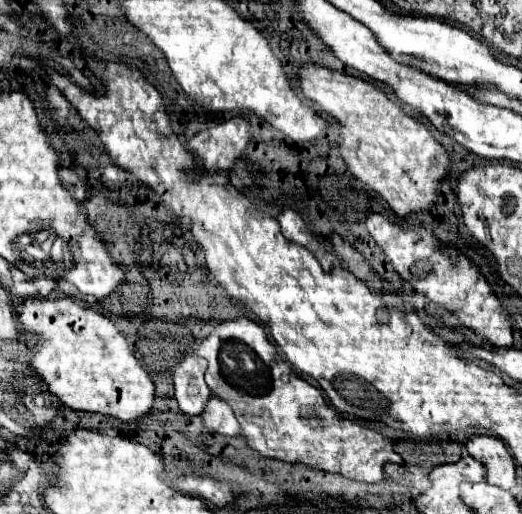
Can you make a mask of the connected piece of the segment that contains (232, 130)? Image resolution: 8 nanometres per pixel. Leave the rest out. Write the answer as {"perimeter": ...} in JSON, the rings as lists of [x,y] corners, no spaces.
{"perimeter":[[[236,115],[196,133],[188,141],[188,149],[204,161],[206,169],[224,171],[230,169],[244,155],[250,141],[252,123],[244,115]]]}

